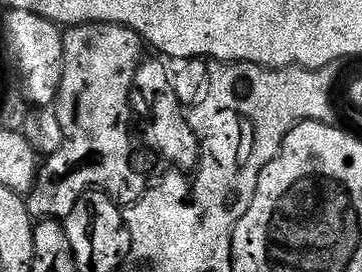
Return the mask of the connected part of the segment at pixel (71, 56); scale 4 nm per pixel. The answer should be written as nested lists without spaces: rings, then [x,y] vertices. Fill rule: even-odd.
[[[78,24],[76,26],[70,27],[68,31],[66,31],[63,35],[63,78],[61,79],[61,85],[59,86],[59,94],[57,95],[57,99],[55,101],[55,111],[57,117],[59,118],[59,126],[63,126],[63,146],[59,146],[59,150],[55,150],[55,154],[51,154],[50,156],[44,157],[40,161],[38,170],[37,170],[37,180],[33,183],[33,188],[28,192],[28,194],[24,197],[25,205],[27,206],[27,210],[29,211],[30,216],[36,218],[38,221],[42,220],[60,220],[65,221],[68,216],[71,214],[71,210],[75,210],[75,202],[79,202],[79,198],[87,191],[97,189],[102,192],[105,192],[108,196],[113,197],[114,200],[120,202],[122,205],[128,206],[134,204],[136,200],[138,200],[144,193],[147,187],[146,181],[143,182],[141,180],[136,180],[133,177],[133,168],[129,165],[129,155],[133,152],[133,140],[129,137],[129,100],[131,104],[131,97],[134,95],[133,90],[133,79],[135,78],[135,74],[137,73],[137,67],[140,66],[143,53],[141,53],[141,48],[143,49],[143,41],[140,36],[138,36],[137,32],[133,28],[124,28],[121,24]]]

